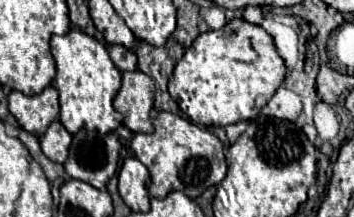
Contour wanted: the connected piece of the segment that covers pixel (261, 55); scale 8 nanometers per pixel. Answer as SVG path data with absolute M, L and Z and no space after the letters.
M231 19L227 21L227 27L219 31L207 31L201 33L193 45L185 51L181 61L175 67L173 79L169 79L169 93L181 107L181 111L199 125L231 125L239 121L253 119L273 97L277 87L283 83L287 73L285 61L279 57L275 43L271 35L253 23L247 23L245 19Z

